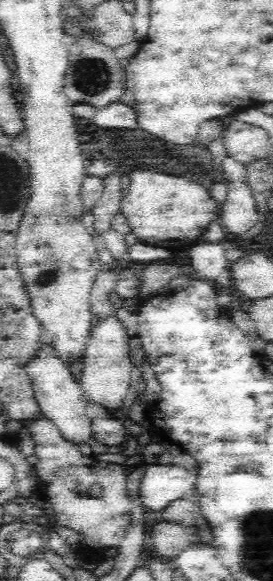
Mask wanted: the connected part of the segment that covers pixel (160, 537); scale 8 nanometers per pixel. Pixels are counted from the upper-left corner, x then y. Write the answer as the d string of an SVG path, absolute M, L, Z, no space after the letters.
M162 518L150 528L149 533L157 556L173 558L191 544L189 533L185 527Z

